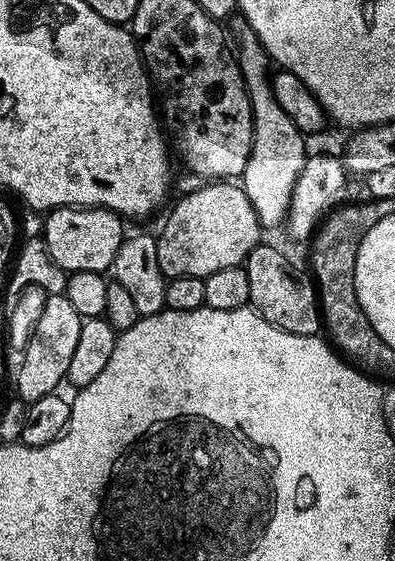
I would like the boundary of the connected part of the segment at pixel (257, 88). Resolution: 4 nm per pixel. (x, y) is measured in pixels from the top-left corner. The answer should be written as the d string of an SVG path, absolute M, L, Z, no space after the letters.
M239 18L234 21L235 40L239 43L237 63L247 97L251 103L251 121L253 122L253 142L249 162L245 166L241 177L241 187L252 203L262 227L269 230L284 223L287 219L289 202L293 194L293 186L305 166L309 149L304 133L281 110L281 102L277 102L277 94L273 94L271 78L273 75L273 61L267 55L265 46L257 38L257 34L247 25L247 21Z

